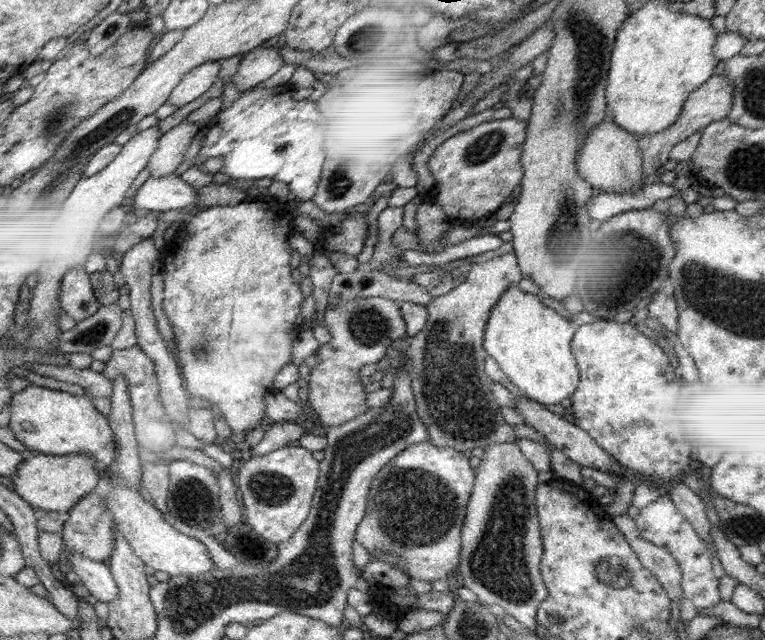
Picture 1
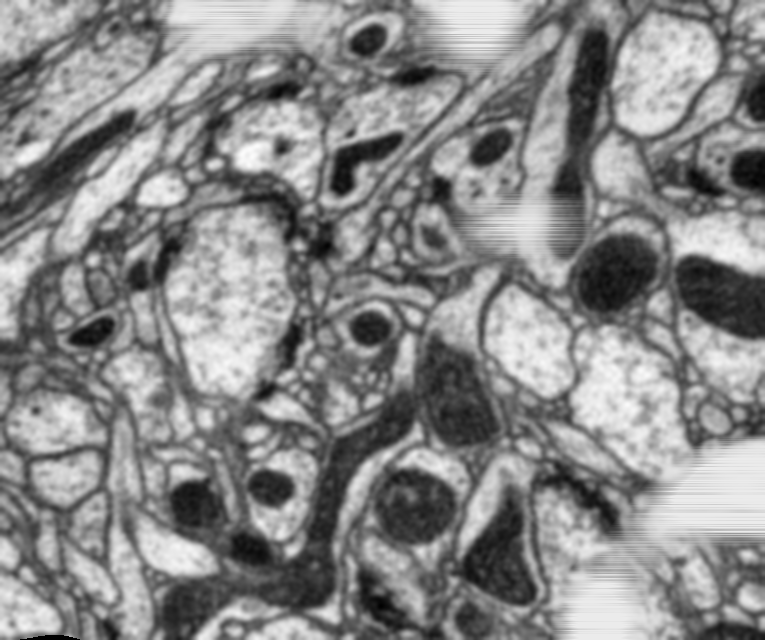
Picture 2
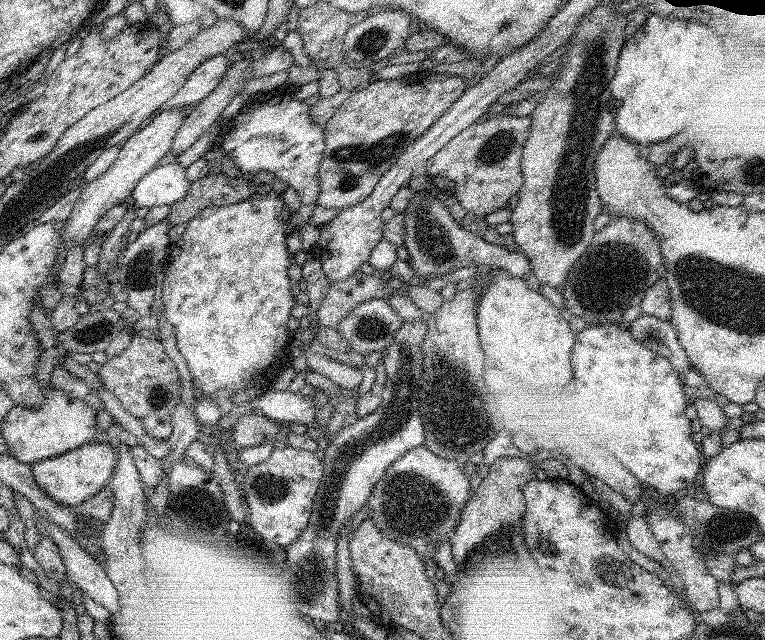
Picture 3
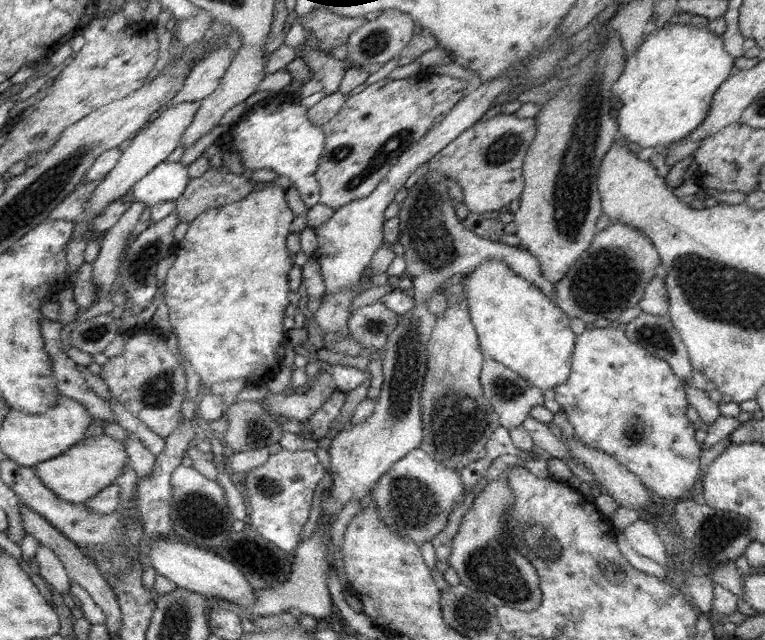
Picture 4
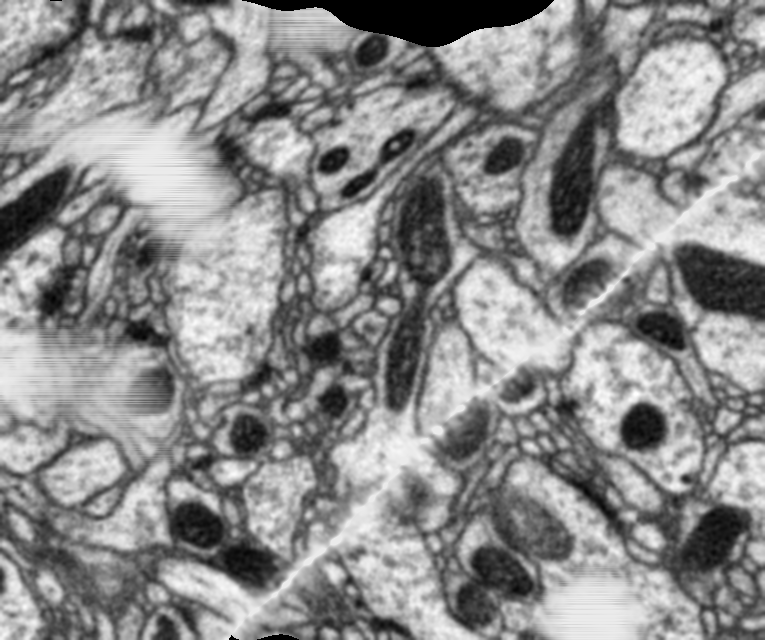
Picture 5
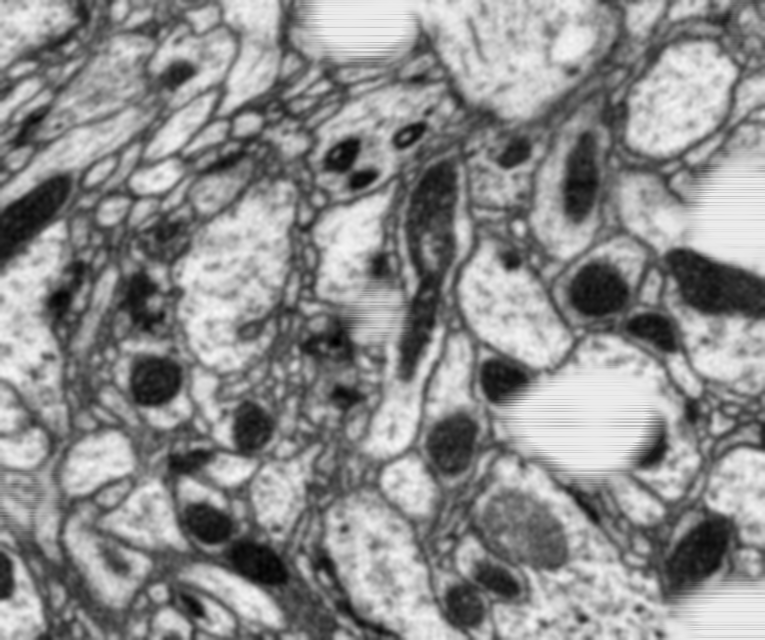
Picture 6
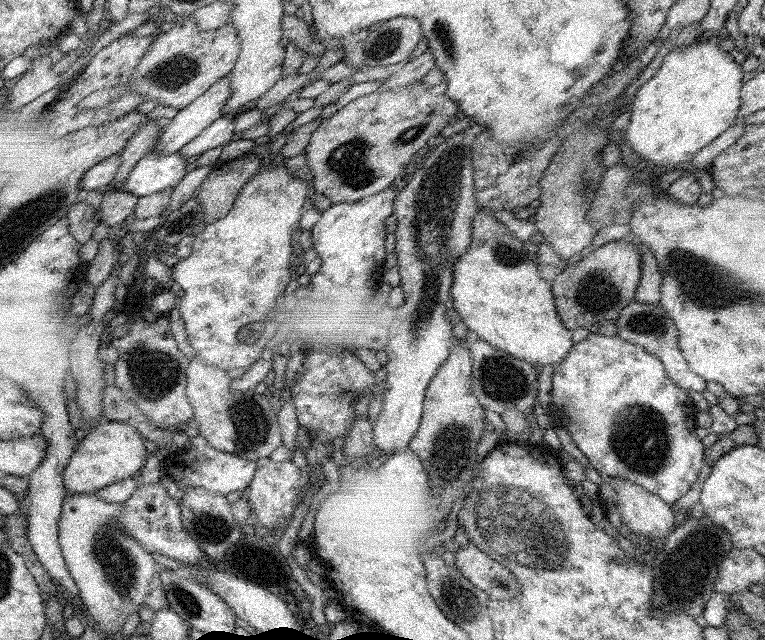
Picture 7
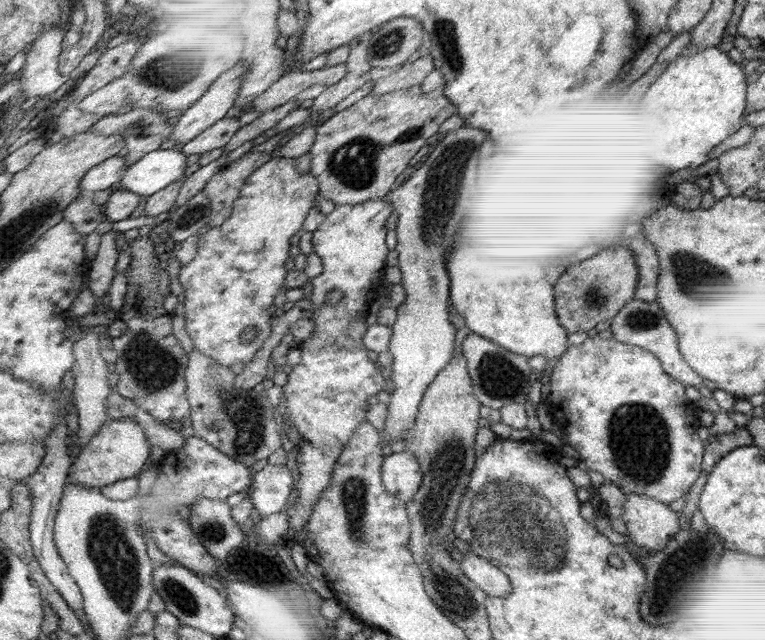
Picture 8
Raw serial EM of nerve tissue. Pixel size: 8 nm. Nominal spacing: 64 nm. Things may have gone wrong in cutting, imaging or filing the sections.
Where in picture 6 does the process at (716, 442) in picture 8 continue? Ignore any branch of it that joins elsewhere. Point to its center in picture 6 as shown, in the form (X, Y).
(754, 434)

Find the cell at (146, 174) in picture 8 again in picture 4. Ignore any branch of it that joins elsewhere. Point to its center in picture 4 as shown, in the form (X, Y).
(164, 184)

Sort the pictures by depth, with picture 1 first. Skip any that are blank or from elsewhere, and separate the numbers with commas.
1, 2, 3, 4, 5, 6, 7, 8

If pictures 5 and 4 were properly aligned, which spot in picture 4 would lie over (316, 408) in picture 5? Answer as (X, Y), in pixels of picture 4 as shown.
(322, 402)

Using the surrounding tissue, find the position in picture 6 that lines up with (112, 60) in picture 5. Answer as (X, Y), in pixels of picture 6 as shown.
(118, 54)

